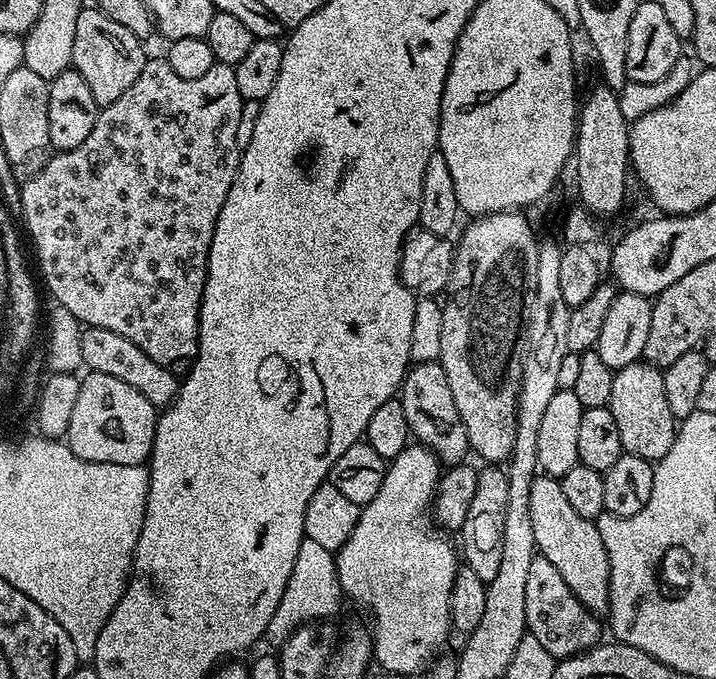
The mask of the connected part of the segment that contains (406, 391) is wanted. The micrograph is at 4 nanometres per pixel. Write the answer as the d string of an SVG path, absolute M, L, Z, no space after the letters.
M424 362L405 375L398 393L400 405L406 414L411 439L436 455L444 466L455 466L469 455L466 426L454 406L454 394L450 394L450 382L446 382L446 370L439 362Z

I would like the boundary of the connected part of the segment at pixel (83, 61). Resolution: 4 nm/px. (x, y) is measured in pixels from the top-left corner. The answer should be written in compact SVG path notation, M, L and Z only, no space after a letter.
M81 7L78 26L72 28L71 67L86 80L94 102L103 106L122 98L134 84L146 59L141 37L135 36L126 26L114 22L114 18L100 11L99 7Z

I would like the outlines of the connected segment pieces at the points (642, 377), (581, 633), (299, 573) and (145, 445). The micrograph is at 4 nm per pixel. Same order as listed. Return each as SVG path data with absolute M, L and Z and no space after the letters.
M647 362L615 369L607 408L610 414L614 414L625 452L653 462L664 457L676 437L678 421L670 414L670 406L666 403L666 386L661 369Z
M541 554L533 555L526 578L526 632L538 638L543 649L557 661L589 652L601 643L600 620L573 594L553 562Z
M318 546L313 547L314 556L308 551L310 550L304 548L297 554L278 608L268 623L267 637L271 637L276 644L283 643L289 634L305 624L317 621L326 615L337 598L340 598L340 579L337 578L335 555Z
M89 371L80 381L80 389L70 413L66 443L70 451L78 458L103 464L134 466L144 464L152 454L152 443L156 433L158 408L151 405L134 387L126 385L121 379L112 378L109 374Z

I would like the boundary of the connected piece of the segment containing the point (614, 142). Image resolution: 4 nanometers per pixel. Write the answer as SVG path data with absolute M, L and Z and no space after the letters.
M603 82L597 83L597 85L597 88L589 94L588 101L585 104L583 101L582 107L579 109L576 142L574 145L576 192L580 195L579 207L593 217L610 216L623 206L624 182L628 176L630 178L629 171L626 169L626 137L630 127L629 121L624 119L622 110L619 108L619 95Z

